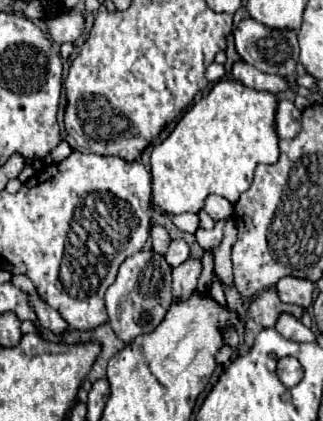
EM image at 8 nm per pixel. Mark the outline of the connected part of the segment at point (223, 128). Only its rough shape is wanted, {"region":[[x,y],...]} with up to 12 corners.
{"region":[[220,80],[152,150],[152,204],[232,204],[278,160],[276,98]]}

